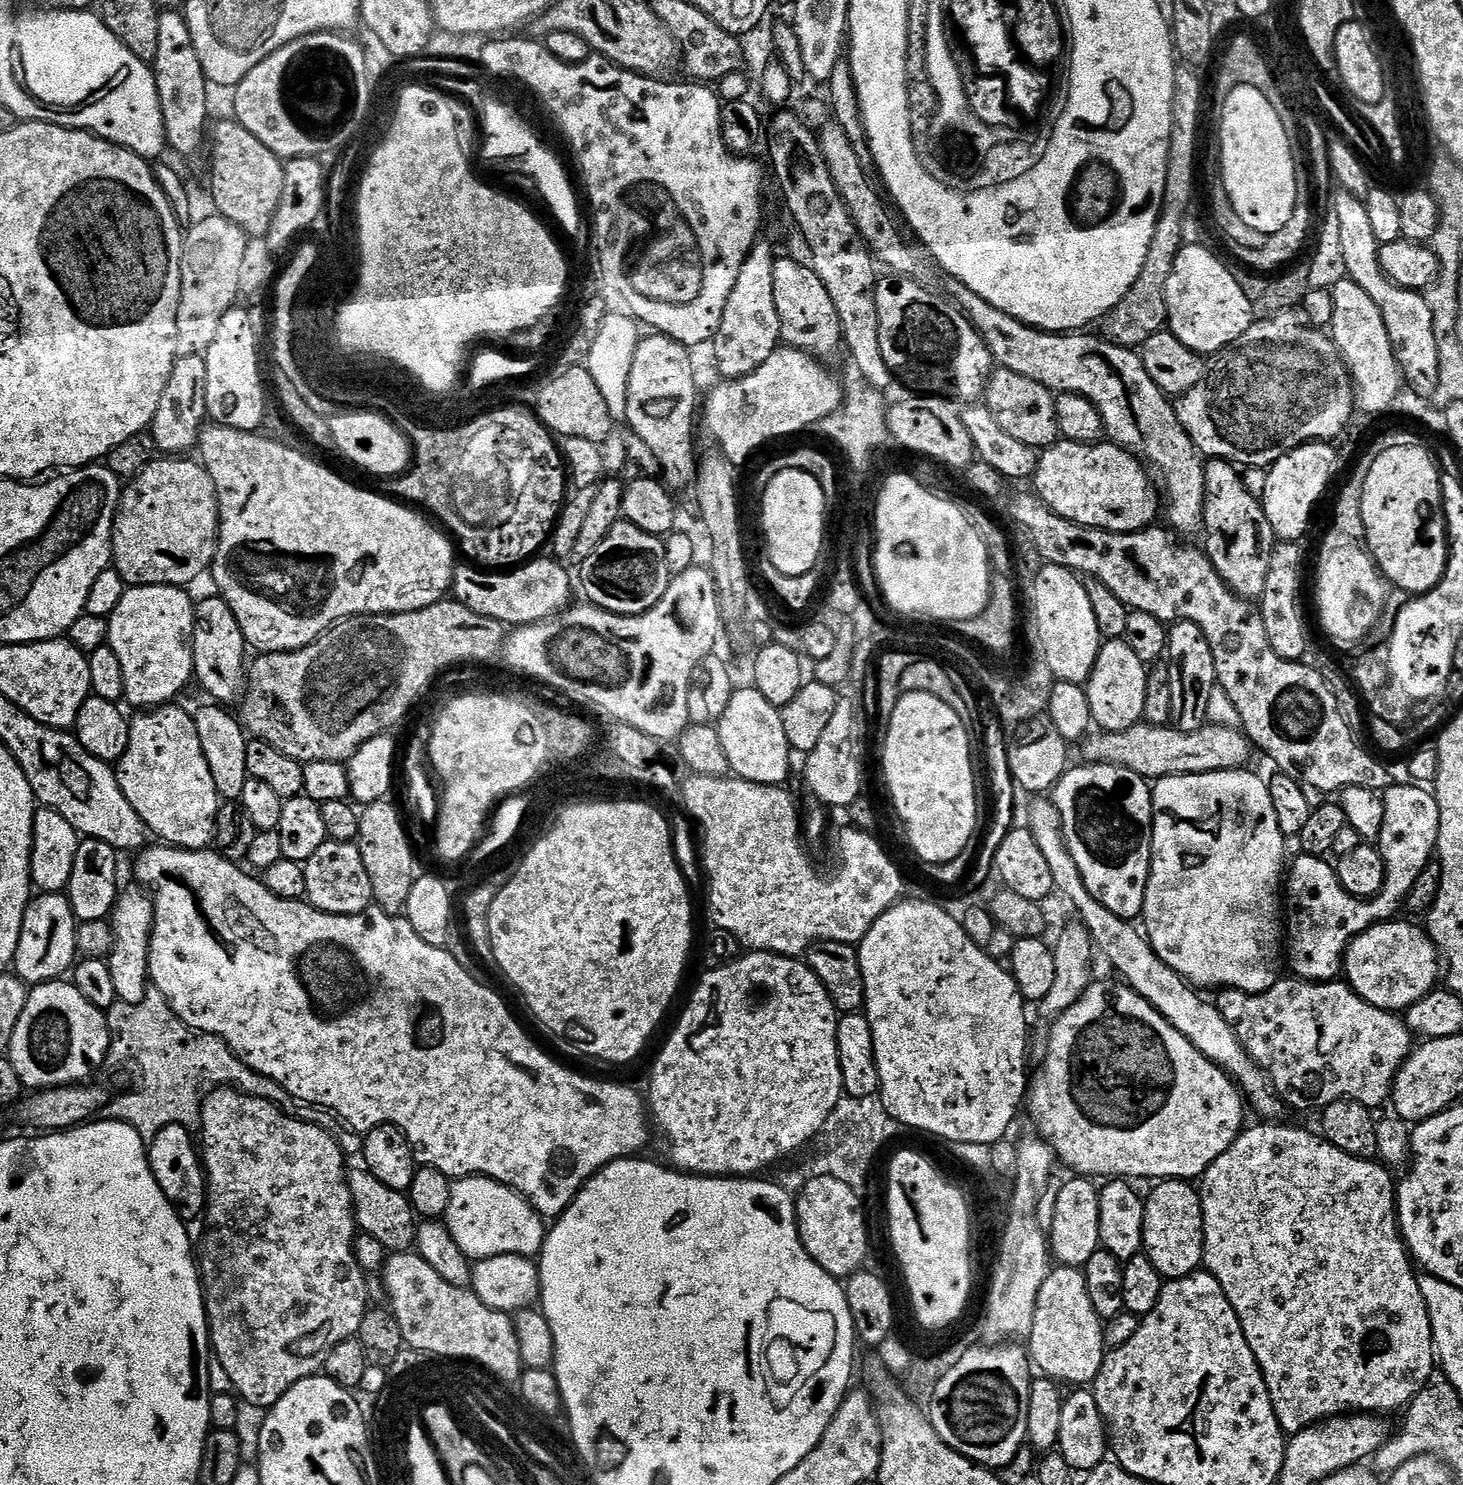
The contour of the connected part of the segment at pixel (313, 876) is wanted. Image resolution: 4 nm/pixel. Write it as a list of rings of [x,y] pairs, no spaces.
[[[325,841],[304,863],[306,874],[305,897],[312,907],[335,916],[353,916],[362,913],[373,903],[373,887],[362,861],[359,845],[354,842]]]

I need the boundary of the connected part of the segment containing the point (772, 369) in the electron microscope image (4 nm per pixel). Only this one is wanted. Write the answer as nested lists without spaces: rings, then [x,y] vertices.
[[[777,348],[754,374],[741,380],[724,380],[702,404],[702,428],[716,439],[715,447],[734,466],[756,452],[767,440],[792,436],[811,424],[819,425],[840,410],[845,391],[841,381],[827,372],[825,365],[797,348]]]

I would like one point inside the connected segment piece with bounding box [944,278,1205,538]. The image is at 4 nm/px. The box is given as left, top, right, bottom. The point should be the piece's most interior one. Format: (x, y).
(1137, 416)

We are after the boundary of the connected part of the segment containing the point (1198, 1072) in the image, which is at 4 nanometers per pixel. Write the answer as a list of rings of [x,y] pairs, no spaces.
[[[1100,980],[1089,984],[1088,989],[1066,1010],[1062,1015],[1051,1021],[1048,1032],[1048,1049],[1044,1052],[1044,1061],[1040,1064],[1040,1069],[1035,1069],[1030,1080],[1030,1087],[1026,1095],[1026,1112],[1032,1115],[1032,1120],[1036,1123],[1035,1131],[1040,1139],[1045,1140],[1052,1148],[1053,1153],[1068,1168],[1073,1168],[1075,1175],[1080,1178],[1127,1178],[1129,1181],[1152,1180],[1159,1182],[1162,1180],[1186,1180],[1195,1181],[1203,1177],[1209,1166],[1226,1150],[1230,1150],[1233,1142],[1240,1137],[1242,1129],[1245,1127],[1244,1110],[1246,1111],[1246,1100],[1241,1089],[1237,1087],[1233,1079],[1228,1076],[1223,1069],[1219,1068],[1213,1060],[1208,1060],[1194,1048],[1191,1042],[1182,1036],[1154,1008],[1144,997],[1140,997],[1134,989],[1129,988],[1124,982],[1115,984],[1112,980]]]

